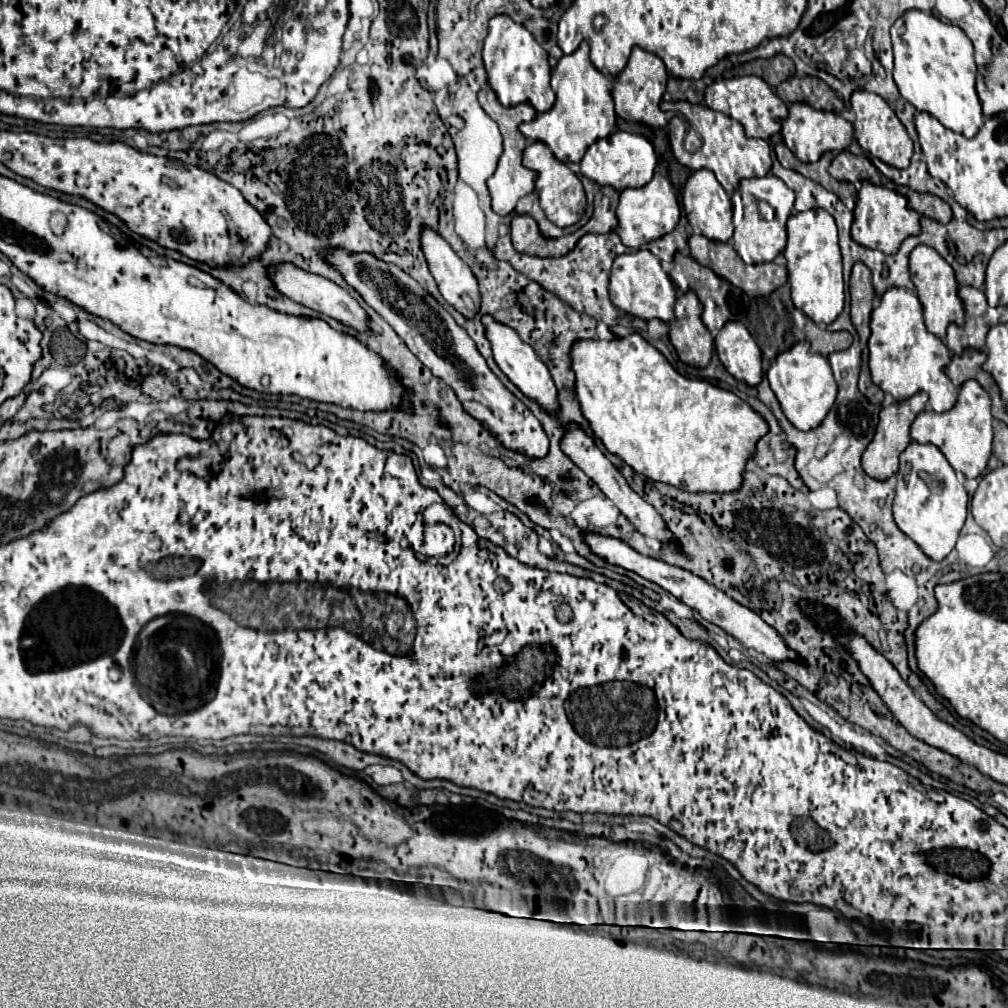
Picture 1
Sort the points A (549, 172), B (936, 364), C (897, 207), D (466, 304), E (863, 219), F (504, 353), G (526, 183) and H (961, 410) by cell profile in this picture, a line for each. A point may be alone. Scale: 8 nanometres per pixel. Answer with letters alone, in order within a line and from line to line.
A
B
C E
D
F
G
H

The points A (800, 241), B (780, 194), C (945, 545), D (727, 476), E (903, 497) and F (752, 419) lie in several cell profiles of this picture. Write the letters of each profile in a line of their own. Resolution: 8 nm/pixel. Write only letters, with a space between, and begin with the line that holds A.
A
B
C E
D F

